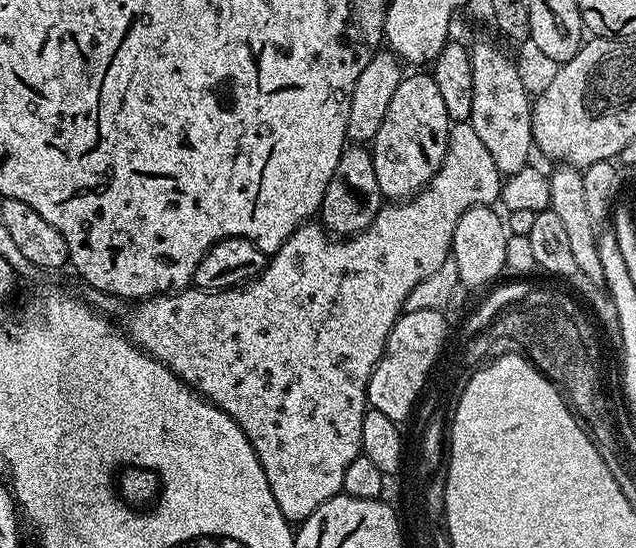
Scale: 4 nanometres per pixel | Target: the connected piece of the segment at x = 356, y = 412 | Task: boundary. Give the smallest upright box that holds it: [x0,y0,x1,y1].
[125,121,504,524]

